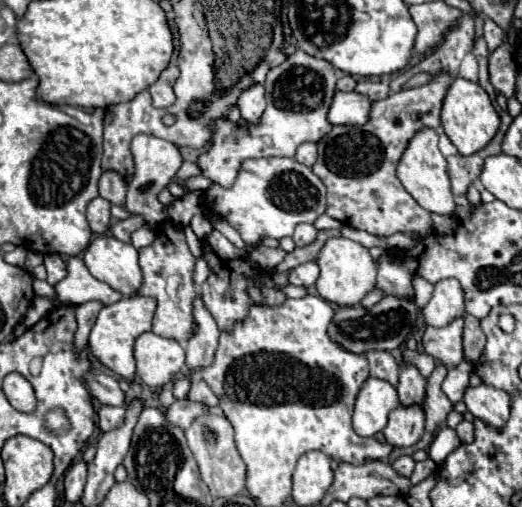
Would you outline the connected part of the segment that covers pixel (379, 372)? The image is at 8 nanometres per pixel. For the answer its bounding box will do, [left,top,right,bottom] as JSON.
[367,353,399,385]

